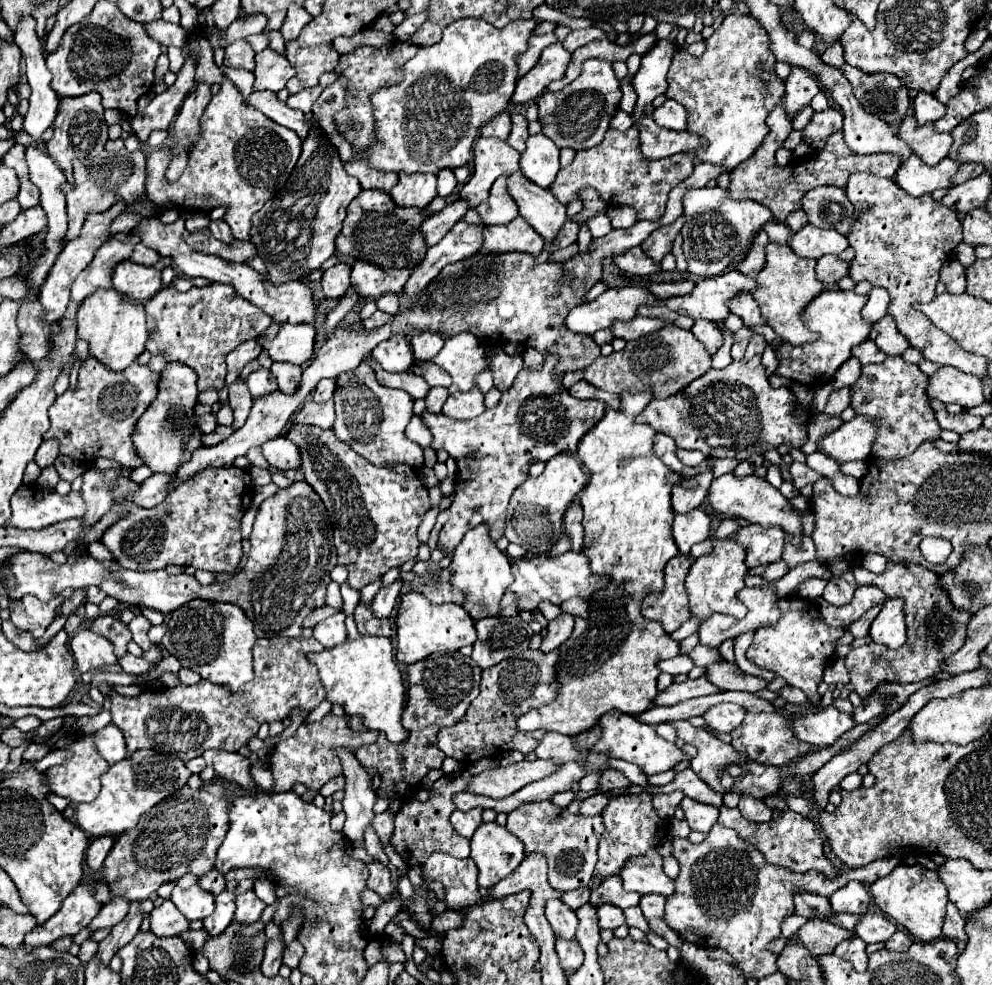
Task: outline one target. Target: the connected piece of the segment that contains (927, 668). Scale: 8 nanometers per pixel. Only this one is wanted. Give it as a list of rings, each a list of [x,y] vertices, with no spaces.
[[[887,563],[887,569],[881,575],[873,575],[865,567],[855,567],[853,575],[857,585],[877,585],[887,597],[903,597],[903,609],[907,615],[905,645],[899,649],[889,649],[871,641],[859,649],[851,649],[851,653],[845,657],[851,683],[861,699],[865,699],[883,681],[913,683],[937,675],[941,671],[941,663],[963,647],[971,613],[957,609],[951,603],[947,591],[939,587],[939,577],[933,571],[927,571],[915,563]]]

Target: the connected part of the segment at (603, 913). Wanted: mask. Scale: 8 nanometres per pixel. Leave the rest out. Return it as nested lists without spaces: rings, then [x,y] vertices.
[[[599,905],[597,915],[599,915],[599,927],[601,929],[611,929],[613,931],[613,929],[625,925],[625,915],[615,905]]]

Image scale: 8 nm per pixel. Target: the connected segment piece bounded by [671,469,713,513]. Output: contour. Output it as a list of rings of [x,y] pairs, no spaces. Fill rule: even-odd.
[[[705,469],[703,473],[697,473],[693,477],[693,481],[697,483],[695,487],[673,487],[673,495],[671,495],[671,503],[673,503],[673,511],[675,513],[683,513],[683,511],[691,511],[691,507],[699,507],[703,503],[703,499],[707,497],[709,485],[713,481],[713,471]]]

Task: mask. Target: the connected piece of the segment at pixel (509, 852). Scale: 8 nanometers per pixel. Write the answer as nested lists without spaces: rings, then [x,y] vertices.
[[[481,823],[471,837],[471,859],[479,869],[479,887],[493,887],[523,861],[523,843],[497,823]]]

